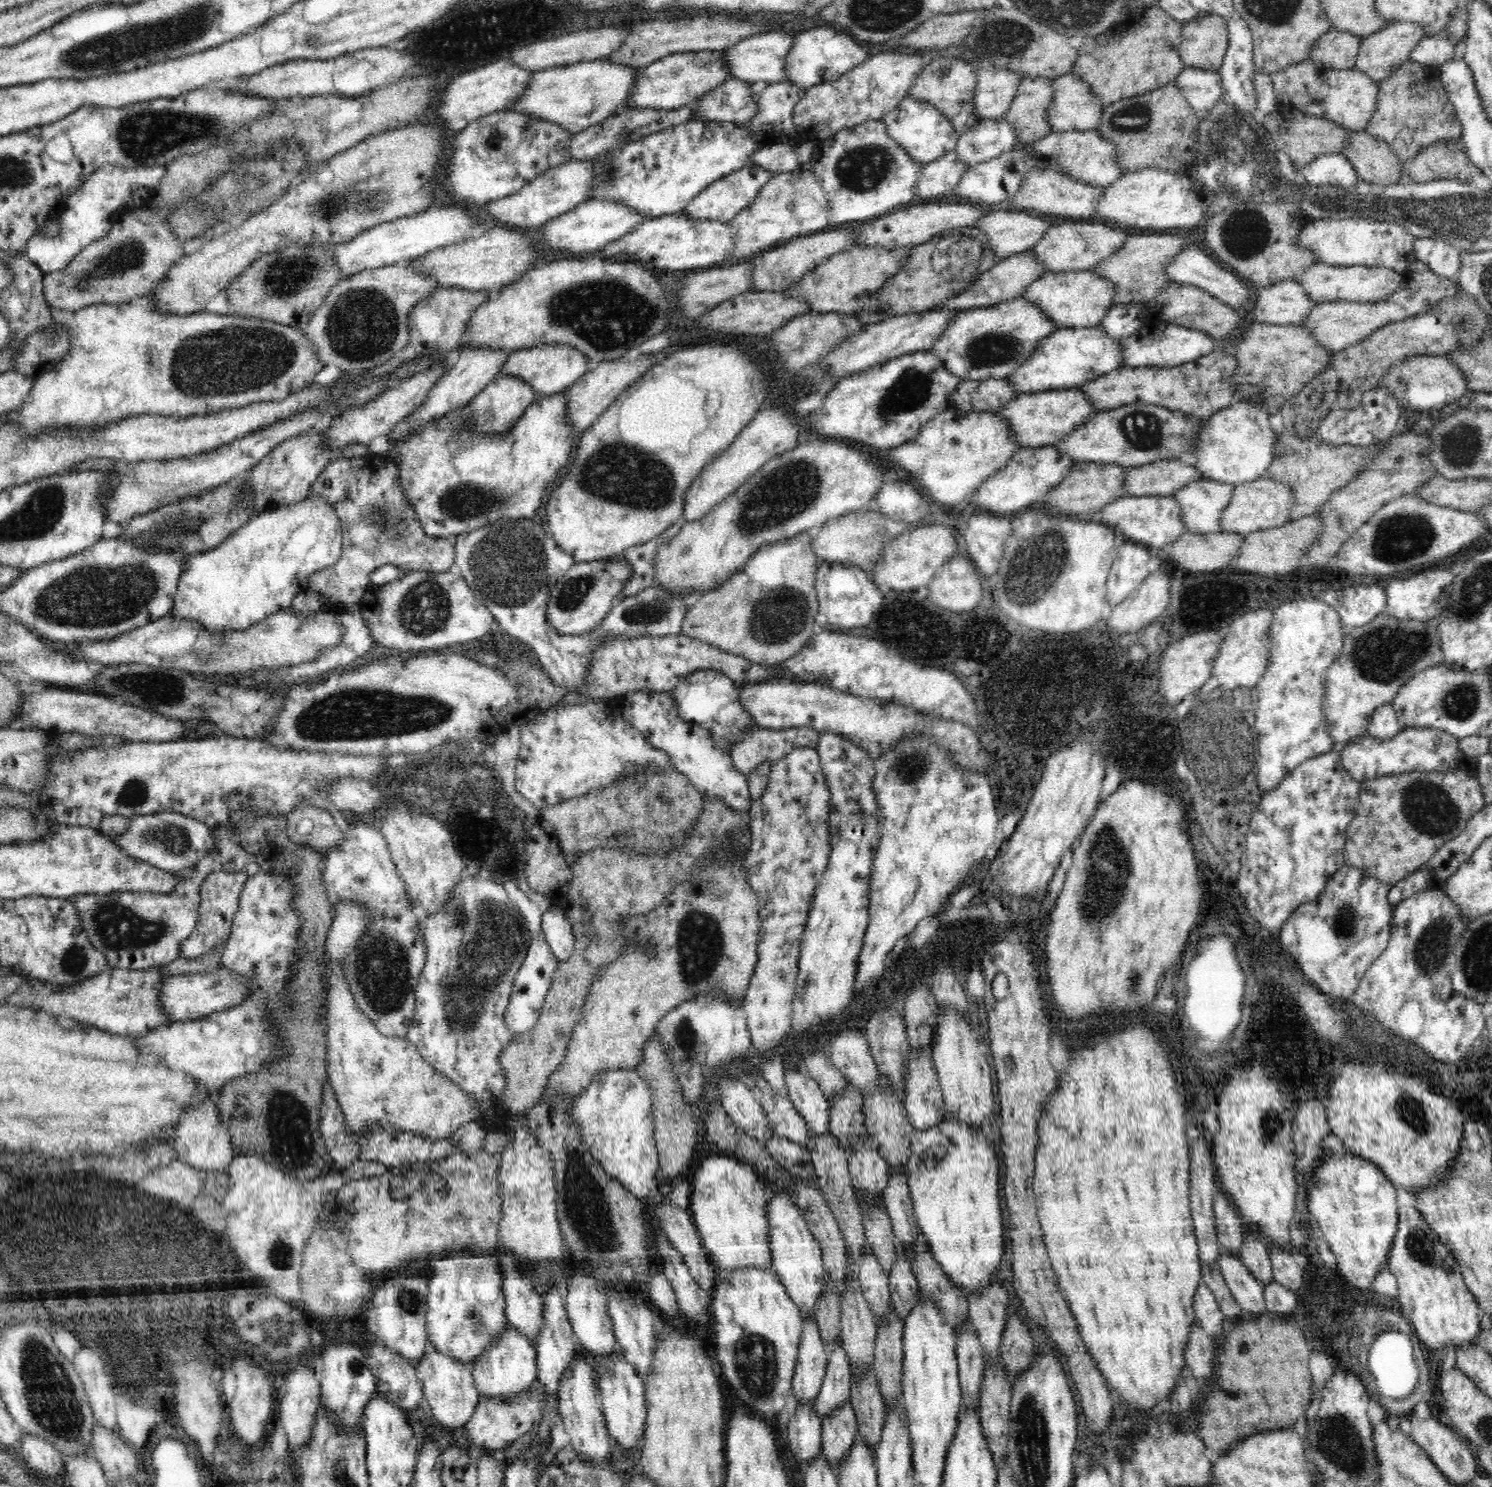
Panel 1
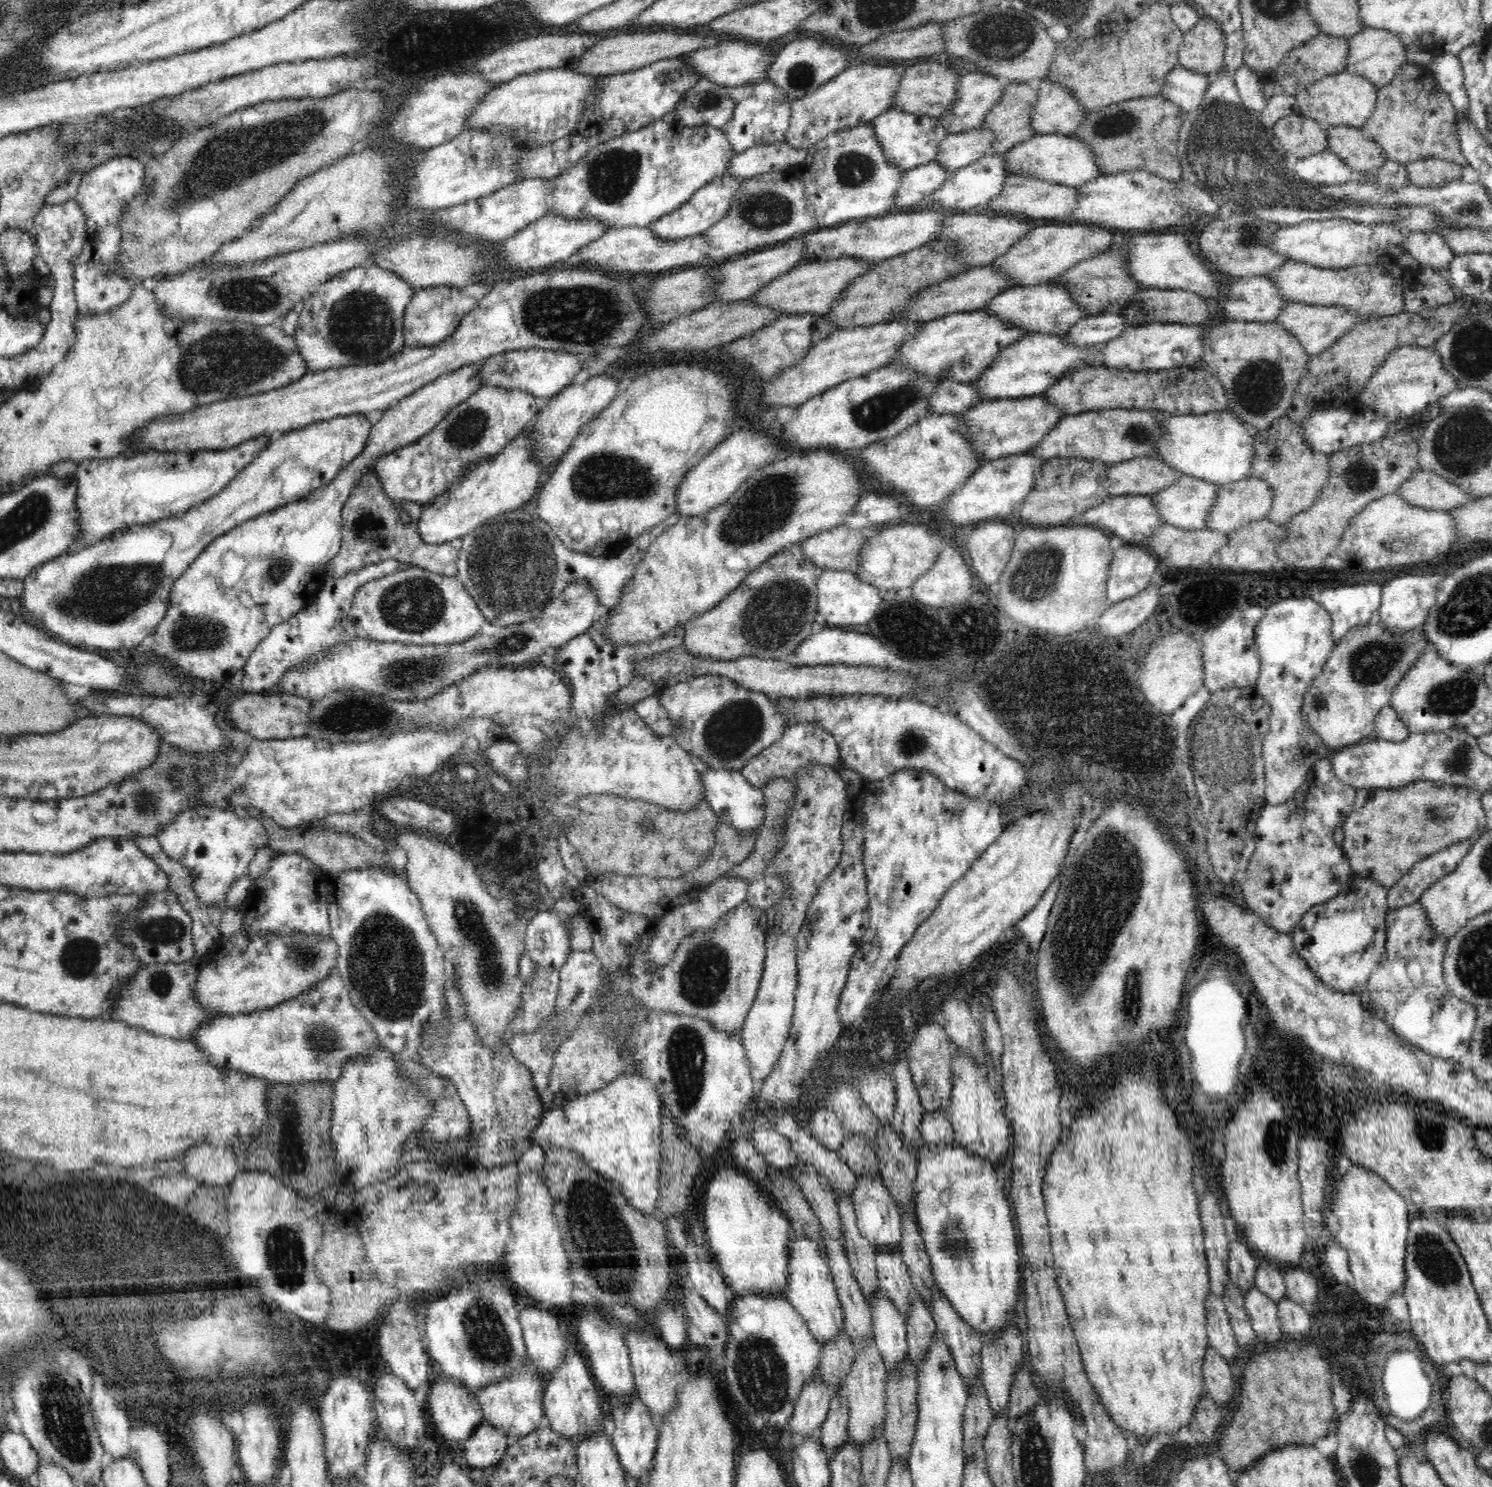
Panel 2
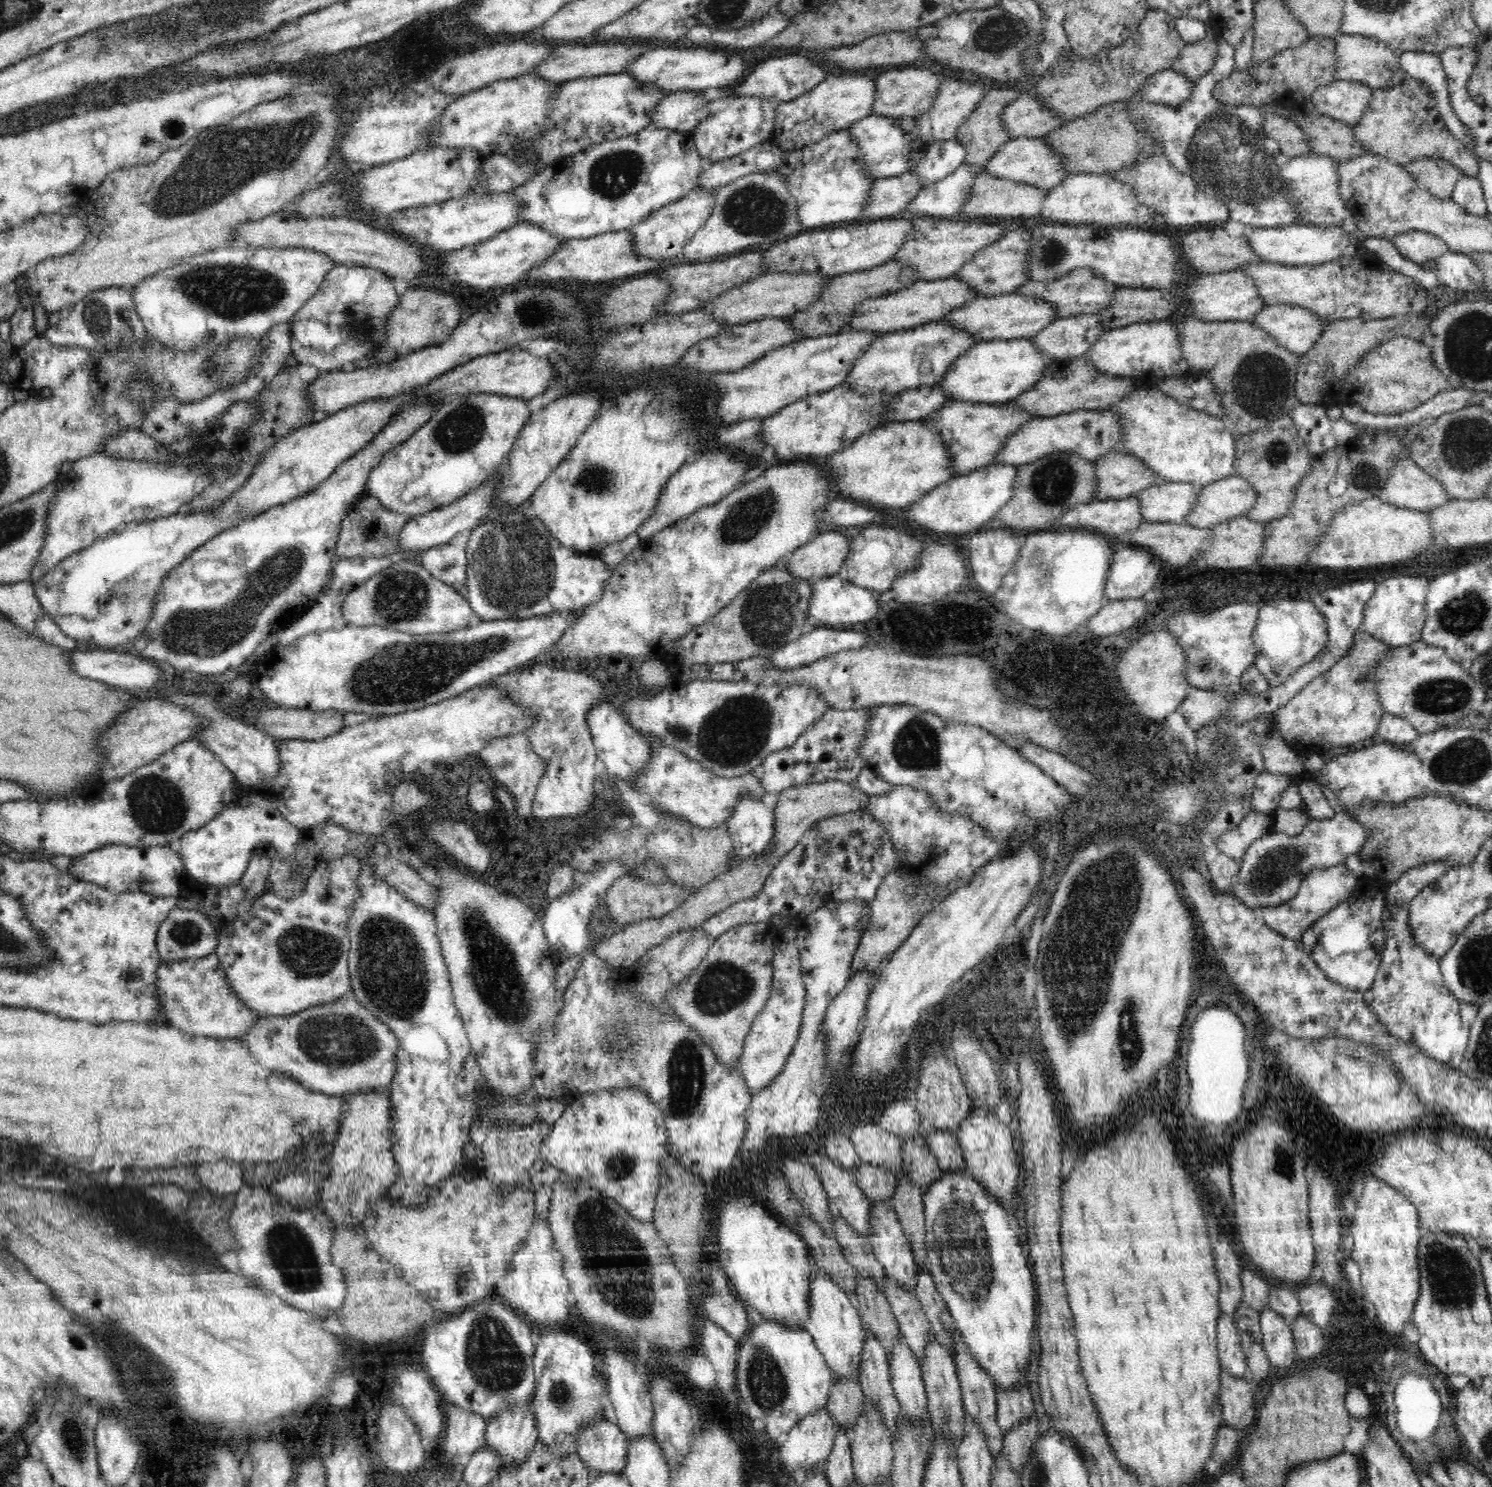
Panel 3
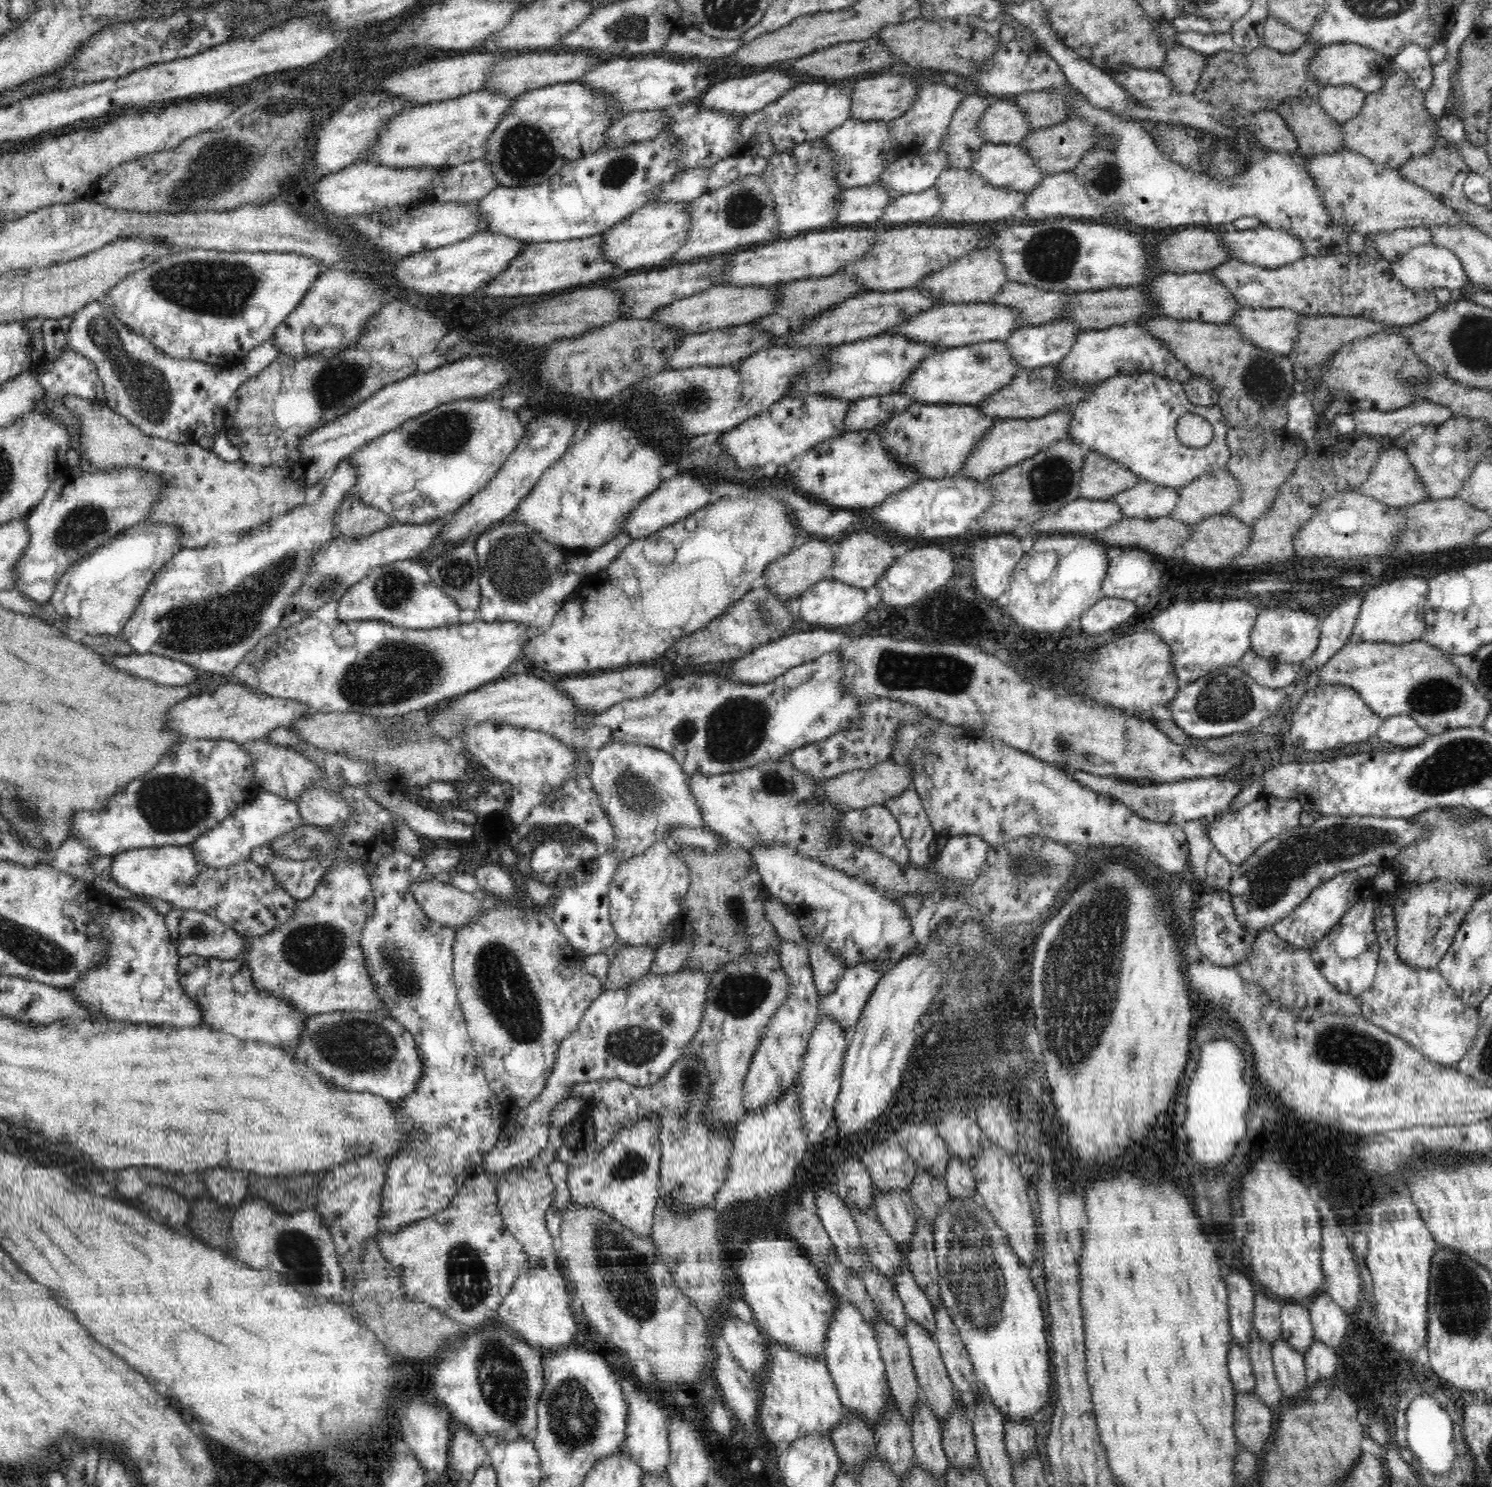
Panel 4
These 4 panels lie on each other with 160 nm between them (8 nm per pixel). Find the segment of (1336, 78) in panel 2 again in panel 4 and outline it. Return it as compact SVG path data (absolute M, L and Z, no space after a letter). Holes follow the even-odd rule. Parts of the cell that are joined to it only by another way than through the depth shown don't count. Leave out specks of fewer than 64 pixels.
M1328 85L1316 97L1331 119L1343 126L1358 116L1366 95L1354 85Z

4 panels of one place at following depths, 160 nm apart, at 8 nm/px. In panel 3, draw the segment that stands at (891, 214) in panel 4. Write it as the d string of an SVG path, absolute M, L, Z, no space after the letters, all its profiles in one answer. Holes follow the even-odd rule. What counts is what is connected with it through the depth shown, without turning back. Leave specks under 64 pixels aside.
M964 163L944 180L924 185L921 192L904 208L904 218L912 214L915 218L940 218L960 213L966 198L971 194L976 176L983 171L985 167Z

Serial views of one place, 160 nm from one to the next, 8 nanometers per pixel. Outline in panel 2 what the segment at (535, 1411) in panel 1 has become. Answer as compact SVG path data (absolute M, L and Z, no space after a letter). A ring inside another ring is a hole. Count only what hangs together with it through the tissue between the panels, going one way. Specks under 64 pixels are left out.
M484 1420L460 1449L464 1450L464 1458L470 1470L483 1470L500 1463L509 1445L510 1440L504 1431Z

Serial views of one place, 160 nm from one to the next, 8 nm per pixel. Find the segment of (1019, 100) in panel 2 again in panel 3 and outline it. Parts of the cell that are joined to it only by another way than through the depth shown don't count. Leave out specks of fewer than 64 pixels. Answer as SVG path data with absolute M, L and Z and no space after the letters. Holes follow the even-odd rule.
M1005 86L986 92L986 96L982 98L982 102L974 108L974 112L968 118L968 121L960 126L957 133L956 140L960 141L966 148L966 161L964 163L968 163L968 165L974 167L985 167L1004 144L1013 140L1009 132L1007 132L1006 126L1003 124L1002 112L1018 96L1019 94L1016 90L1008 89Z

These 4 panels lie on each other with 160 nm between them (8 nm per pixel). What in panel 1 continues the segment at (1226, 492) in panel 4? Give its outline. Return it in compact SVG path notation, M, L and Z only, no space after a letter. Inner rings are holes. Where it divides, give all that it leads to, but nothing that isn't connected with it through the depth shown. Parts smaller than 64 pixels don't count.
M1264 476L1249 483L1235 485L1234 494L1220 516L1219 530L1246 536L1250 532L1276 528L1286 524L1294 506L1294 491L1288 483Z

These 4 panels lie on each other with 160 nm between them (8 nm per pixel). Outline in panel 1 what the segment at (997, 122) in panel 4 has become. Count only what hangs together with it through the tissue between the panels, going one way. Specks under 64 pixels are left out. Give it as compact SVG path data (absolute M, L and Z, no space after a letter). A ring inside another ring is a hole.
M1072 72L1052 79L1052 85L1054 85L1054 100L1052 100L1052 104L1050 104L1046 114L1053 132L1098 129L1104 106L1100 103L1100 99L1090 91L1090 85L1087 85Z

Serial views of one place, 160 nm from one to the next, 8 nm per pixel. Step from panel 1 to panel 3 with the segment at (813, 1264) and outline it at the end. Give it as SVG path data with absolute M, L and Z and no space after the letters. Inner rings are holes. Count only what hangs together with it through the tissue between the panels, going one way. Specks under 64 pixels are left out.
M814 1264L811 1277L812 1280L809 1284L810 1314L803 1324L803 1328L812 1335L834 1378L849 1379L853 1376L854 1379L858 1379L860 1376L860 1355L862 1354L865 1339L865 1327L859 1315L857 1304L817 1264Z

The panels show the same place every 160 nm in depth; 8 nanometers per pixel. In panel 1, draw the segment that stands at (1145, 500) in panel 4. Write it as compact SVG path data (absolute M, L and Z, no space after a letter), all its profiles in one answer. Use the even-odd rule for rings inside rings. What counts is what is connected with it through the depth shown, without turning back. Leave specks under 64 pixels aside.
M1203 478L1190 482L1172 494L1182 509L1186 530L1194 534L1219 531L1220 516L1226 508L1235 485Z

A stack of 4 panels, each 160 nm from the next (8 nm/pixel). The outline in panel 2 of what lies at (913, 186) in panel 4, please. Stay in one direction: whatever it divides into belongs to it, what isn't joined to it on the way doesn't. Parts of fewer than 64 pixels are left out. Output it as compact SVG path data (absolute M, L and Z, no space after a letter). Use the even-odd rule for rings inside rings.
M980 127L968 132L950 134L942 142L935 161L946 172L954 172L992 154L994 142L995 133L988 128Z

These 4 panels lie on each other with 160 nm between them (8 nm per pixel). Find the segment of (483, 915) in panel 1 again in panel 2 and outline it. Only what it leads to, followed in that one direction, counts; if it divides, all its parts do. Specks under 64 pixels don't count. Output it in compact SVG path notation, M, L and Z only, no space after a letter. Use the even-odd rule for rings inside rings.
M527 955L521 956L519 977L525 984L533 984L539 1001L539 1010L530 1010L528 1004L522 1008L518 1007L517 1015L505 1030L503 1045L494 1051L482 1044L482 1040L478 1037L474 1021L466 1013L466 1003L462 1003L458 973L452 970L453 967L449 967L445 982L445 1003L449 1017L443 1027L439 1029L430 1027L429 1033L423 1034L423 1041L419 1044L422 1064L455 1085L469 1113L471 1119L469 1136L473 1146L468 1157L474 1158L478 1166L486 1168L517 1162L522 1154L535 1145L533 1134L546 1110L536 1091L530 1069L514 1058L508 1044L514 1034L535 1032L552 1014L559 990L559 971L542 967L540 979L536 979L533 962Z

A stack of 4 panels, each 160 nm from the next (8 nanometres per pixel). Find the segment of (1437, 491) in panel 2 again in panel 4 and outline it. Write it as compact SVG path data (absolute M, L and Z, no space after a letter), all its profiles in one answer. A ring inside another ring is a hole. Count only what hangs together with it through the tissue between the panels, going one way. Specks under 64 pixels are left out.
M1386 449L1380 453L1364 484L1358 486L1358 491L1368 497L1372 497L1382 504L1394 508L1404 508L1410 504L1428 500L1428 491L1420 479L1420 475L1414 470L1405 449Z

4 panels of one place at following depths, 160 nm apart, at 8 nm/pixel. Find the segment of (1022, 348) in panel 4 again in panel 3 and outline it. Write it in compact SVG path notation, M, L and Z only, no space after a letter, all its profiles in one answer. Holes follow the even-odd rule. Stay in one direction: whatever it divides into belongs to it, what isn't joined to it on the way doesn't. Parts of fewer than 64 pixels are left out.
M1099 313L1079 314L1059 318L1042 328L1032 341L1038 351L1057 359L1073 359L1081 357L1090 350L1090 344L1108 329L1102 325Z

